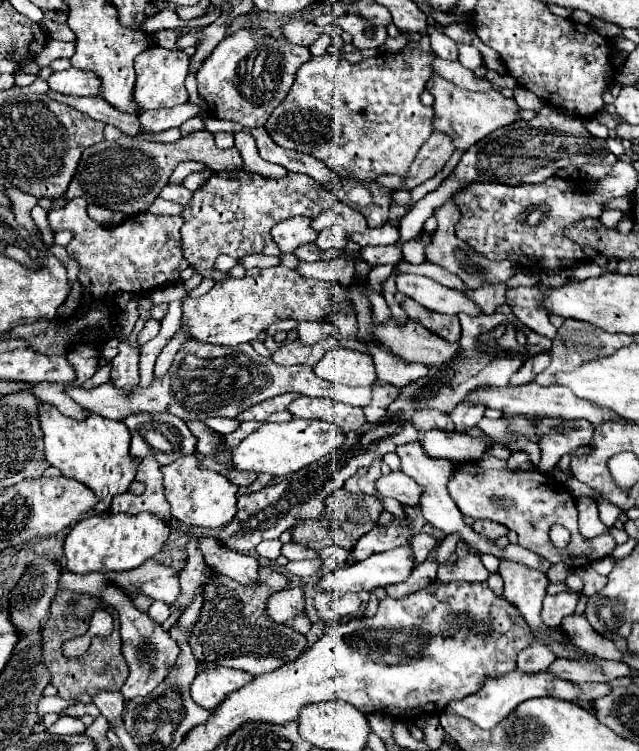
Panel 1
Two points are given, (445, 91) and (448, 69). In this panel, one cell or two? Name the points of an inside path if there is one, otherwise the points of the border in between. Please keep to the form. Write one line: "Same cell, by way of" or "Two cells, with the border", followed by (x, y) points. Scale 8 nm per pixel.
Two cells, with the border (434, 73), (443, 76), (443, 78), (461, 88), (472, 90), (472, 92), (486, 93), (489, 90), (499, 89)

